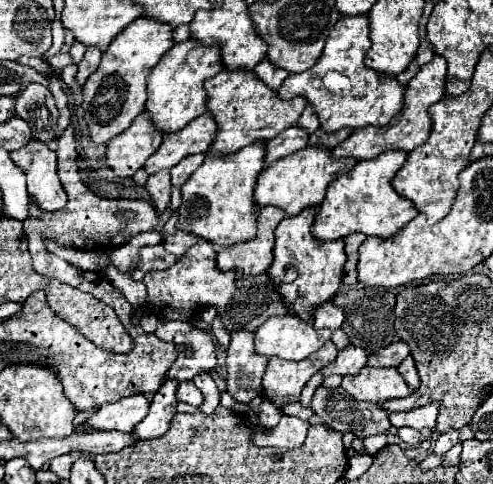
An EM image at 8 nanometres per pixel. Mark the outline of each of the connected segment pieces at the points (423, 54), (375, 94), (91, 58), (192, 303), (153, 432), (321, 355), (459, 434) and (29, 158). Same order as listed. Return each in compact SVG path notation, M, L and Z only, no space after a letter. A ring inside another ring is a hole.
M421 23L421 27L419 27L419 37L421 37L421 45L419 45L419 51L417 51L417 63L419 65L423 65L425 61L431 61L431 57L435 55L435 51L433 51L433 45L429 43L429 39L425 37L425 25Z
M343 15L329 31L323 55L319 57L317 65L305 73L291 73L277 89L277 95L281 99L291 99L297 95L305 97L317 111L321 127L327 131L337 131L343 127L361 129L367 125L387 125L403 111L405 87L397 81L397 77L381 77L375 69L365 65L365 53L369 47L371 37L367 15ZM329 71L339 71L347 77L325 77Z
M91 45L85 51L83 61L77 65L79 67L79 71L77 71L77 85L85 85L87 77L99 67L99 59L101 59L101 49L97 49L95 45Z
M201 239L193 245L173 267L167 271L149 271L143 279L147 287L147 303L151 311L161 319L189 319L189 313L197 305L215 305L225 309L235 293L235 271L221 271L215 261L215 247L211 241Z
M167 379L161 389L155 393L155 397L151 399L151 407L147 417L137 423L137 427L133 429L133 433L137 435L137 439L153 439L153 437L161 437L167 429L169 423L173 419L173 415L177 413L177 379Z
M327 341L321 349L317 349L303 361L271 357L263 375L263 391L267 399L277 407L299 401L301 389L309 381L309 377L323 369L329 361L333 361L333 357L337 357L337 347L333 341Z
M465 425L465 427L461 427L461 429L447 429L447 431L441 433L439 439L435 441L433 451L439 453L439 455L441 455L441 453L447 453L455 443L461 443L461 441L471 439L471 437L473 437L473 431L471 431L469 425Z
M31 139L29 145L9 152L12 161L27 175L27 191L45 211L67 205L67 195L57 177L57 155L43 141Z

